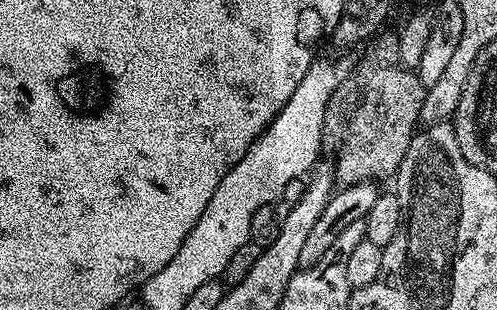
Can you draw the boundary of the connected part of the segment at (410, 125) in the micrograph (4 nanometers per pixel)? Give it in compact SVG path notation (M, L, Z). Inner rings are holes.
M393 45L390 46L374 46L362 59L358 62L358 67L351 72L350 75L343 77L334 94L328 100L328 108L324 112L324 126L322 128L322 137L327 147L334 146L334 150L338 155L332 158L334 167L334 176L339 187L351 186L352 184L360 184L361 182L374 182L378 178L386 178L397 175L400 164L404 160L404 156L408 152L408 148L412 144L414 135L420 126L420 108L424 104L424 96L426 95L426 87L423 86L415 71L407 69L398 61L398 52Z

